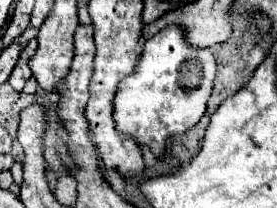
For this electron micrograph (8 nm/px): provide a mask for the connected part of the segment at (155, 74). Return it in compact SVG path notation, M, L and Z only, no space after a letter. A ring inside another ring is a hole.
M169 26L163 34L145 42L143 54L135 66L135 74L127 76L113 100L113 120L119 134L131 136L137 144L145 144L155 158L165 158L169 136L183 136L205 114L215 78L215 56L211 50L191 50L183 42L183 30Z

